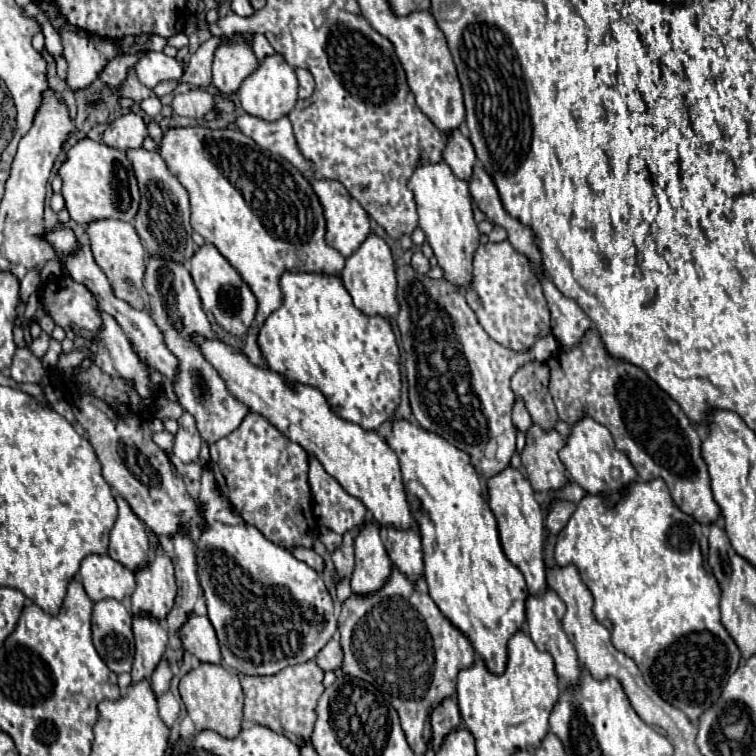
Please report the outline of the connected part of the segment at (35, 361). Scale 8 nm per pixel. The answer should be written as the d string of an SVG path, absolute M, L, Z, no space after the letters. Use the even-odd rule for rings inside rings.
M18 347L10 365L10 375L16 383L40 383L44 367L40 359L30 351L30 347Z

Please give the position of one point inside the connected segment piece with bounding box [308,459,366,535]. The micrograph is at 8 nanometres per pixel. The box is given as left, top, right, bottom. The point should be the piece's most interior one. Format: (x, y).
(339, 511)

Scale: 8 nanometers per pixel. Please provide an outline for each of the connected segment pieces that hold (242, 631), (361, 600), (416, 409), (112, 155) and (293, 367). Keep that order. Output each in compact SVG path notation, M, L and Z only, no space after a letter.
M204 469L202 473L202 489L200 489L200 495L198 495L198 505L202 509L202 521L204 521L204 529L200 533L200 537L196 539L196 569L198 569L198 579L200 579L200 585L204 589L204 597L206 597L206 607L208 607L208 619L218 635L218 643L220 643L220 653L222 653L222 663L236 669L238 673L244 673L244 675L274 675L278 673L280 669L288 667L288 665L298 665L298 663L306 663L306 661L312 661L316 657L316 653L332 639L332 635L336 633L336 615L334 615L334 603L332 603L332 597L322 581L322 577L312 569L308 567L306 563L298 561L292 551L288 549L282 549L278 545L274 545L272 541L268 541L254 525L248 525L234 509L232 505L220 495L220 491L216 489L216 481L214 481L214 475L210 469Z
M394 565L390 571L390 577L382 589L378 589L376 593L370 593L370 595L352 593L342 603L342 613L338 617L338 631L340 631L342 651L344 651L344 661L342 661L340 669L350 677L358 677L358 679L372 683L376 689L380 689L380 693L384 693L384 699L388 703L392 703L392 707L400 715L402 729L406 733L406 739L408 739L412 751L416 755L424 755L426 743L432 737L432 733L430 733L432 709L442 699L450 697L456 691L458 671L464 667L470 667L476 661L476 653L474 653L468 637L440 613L438 605L428 595L424 577L410 581Z
M410 265L396 269L398 279L398 329L406 351L406 379L410 389L410 407L414 419L428 431L438 433L458 449L472 457L472 465L484 477L492 477L510 465L510 457L516 449L516 435L512 425L514 393L510 389L512 375L524 365L524 361L546 361L558 347L554 335L536 341L528 353L512 351L498 345L480 327L474 311L468 307L464 293L448 279L430 279L428 275L416 273Z
M84 137L68 149L58 175L62 177L62 197L66 201L66 209L70 219L76 223L86 225L96 219L134 219L140 205L140 193L132 165L120 149L112 149L102 141Z
M290 273L280 275L282 305L270 313L258 331L258 347L268 367L290 381L316 387L324 393L330 409L364 429L376 431L384 421L390 421L400 403L400 353L390 321L380 315L364 315L354 307L352 297L338 275L328 273Z

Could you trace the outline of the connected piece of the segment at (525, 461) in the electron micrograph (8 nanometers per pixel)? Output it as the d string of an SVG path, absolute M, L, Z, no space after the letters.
M532 423L526 431L526 447L522 451L522 465L534 491L556 491L568 479L558 451L564 447L564 439L556 429L544 431Z

